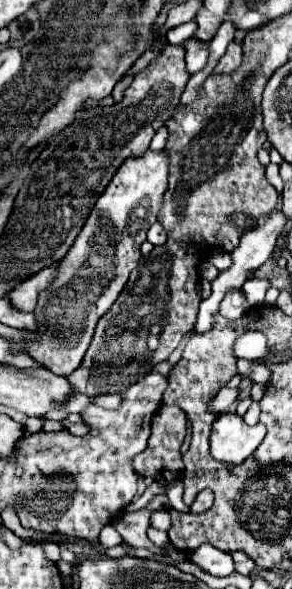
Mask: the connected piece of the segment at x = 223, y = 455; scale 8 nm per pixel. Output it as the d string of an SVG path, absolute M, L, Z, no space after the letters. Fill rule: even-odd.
M220 414L212 424L210 454L216 460L240 464L266 436L264 424L248 426L238 414Z

